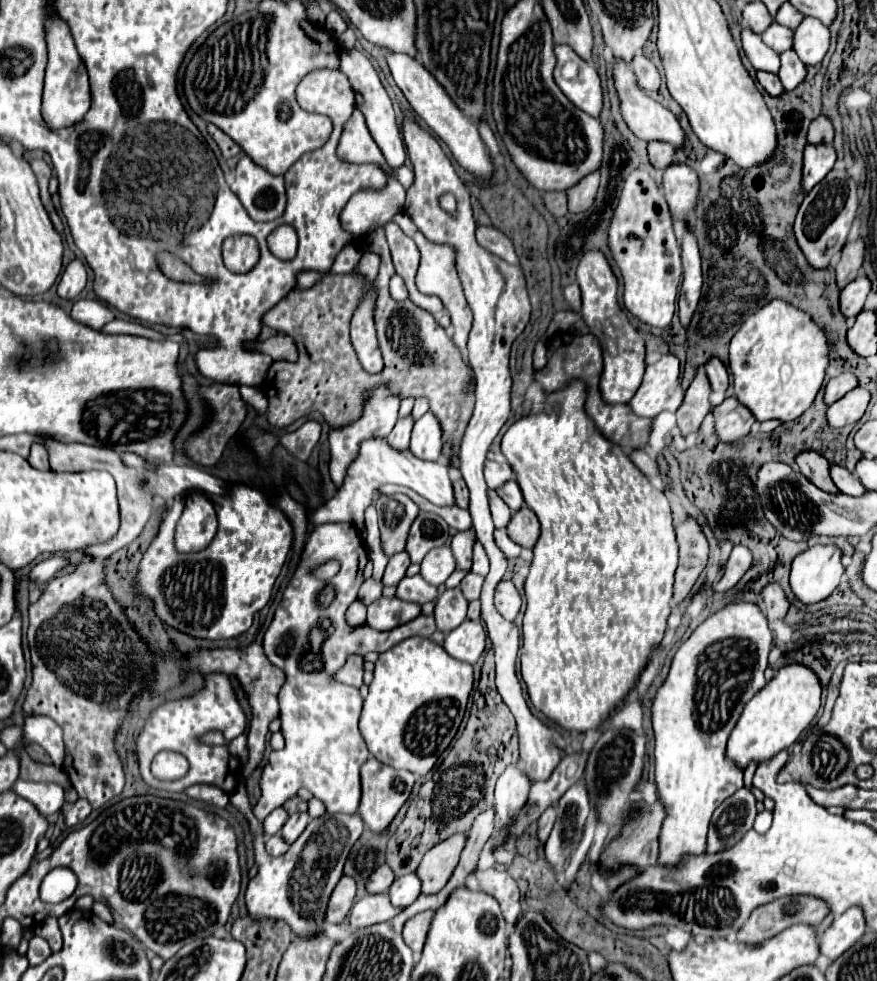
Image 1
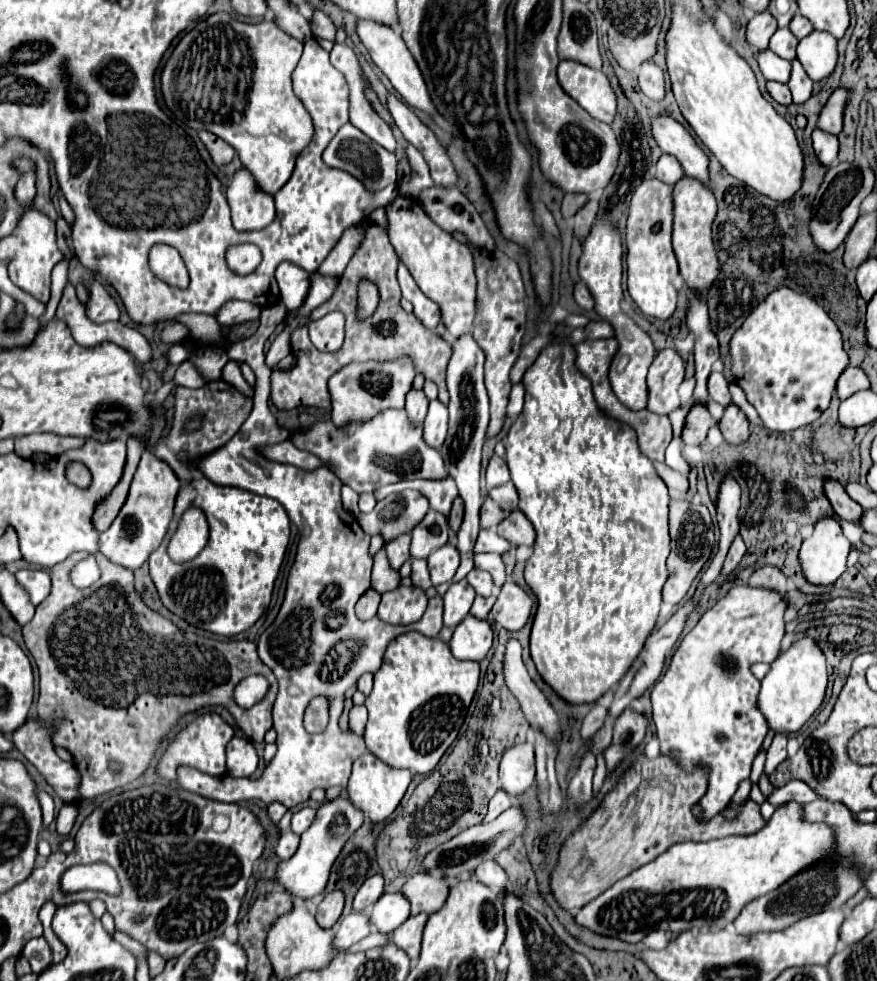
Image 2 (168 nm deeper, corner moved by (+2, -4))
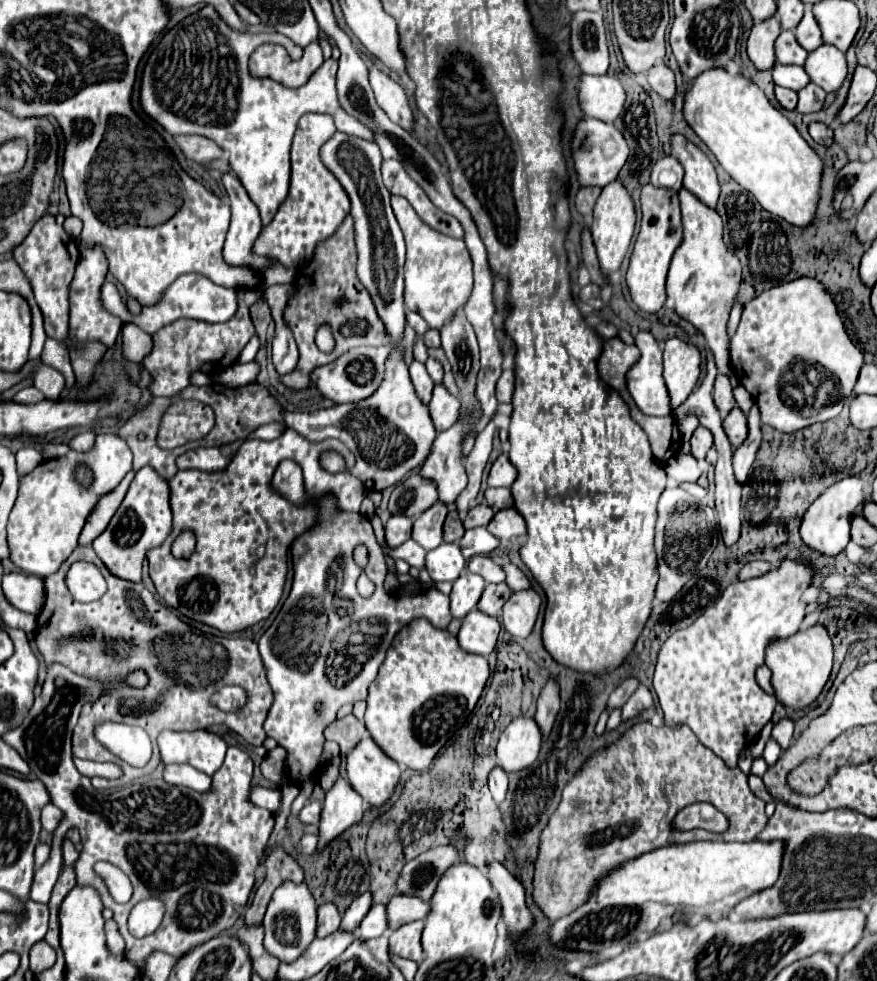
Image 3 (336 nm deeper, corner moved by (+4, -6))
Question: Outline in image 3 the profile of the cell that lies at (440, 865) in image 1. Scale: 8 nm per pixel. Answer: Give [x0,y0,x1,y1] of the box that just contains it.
[386,896,430,930]

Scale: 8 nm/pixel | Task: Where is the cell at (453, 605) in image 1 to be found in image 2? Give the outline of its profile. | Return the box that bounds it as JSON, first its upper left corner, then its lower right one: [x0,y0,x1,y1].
[444,580,476,626]

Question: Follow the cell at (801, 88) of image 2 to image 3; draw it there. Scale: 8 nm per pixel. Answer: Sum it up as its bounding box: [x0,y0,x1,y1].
[798,84,826,114]

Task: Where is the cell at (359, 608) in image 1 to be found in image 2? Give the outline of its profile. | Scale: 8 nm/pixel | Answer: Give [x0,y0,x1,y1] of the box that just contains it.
[356,590,380,620]

